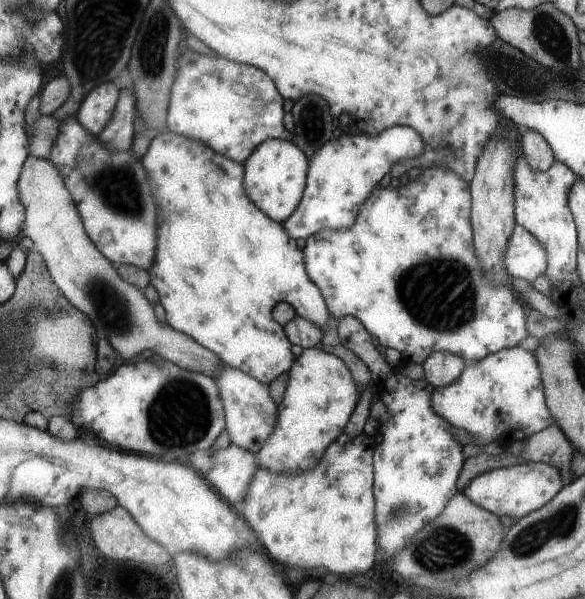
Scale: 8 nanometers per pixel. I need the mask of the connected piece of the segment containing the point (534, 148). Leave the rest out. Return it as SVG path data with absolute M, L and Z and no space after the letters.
M523 129L520 143L522 153L526 155L527 161L536 171L546 171L556 161L550 144L538 131Z

